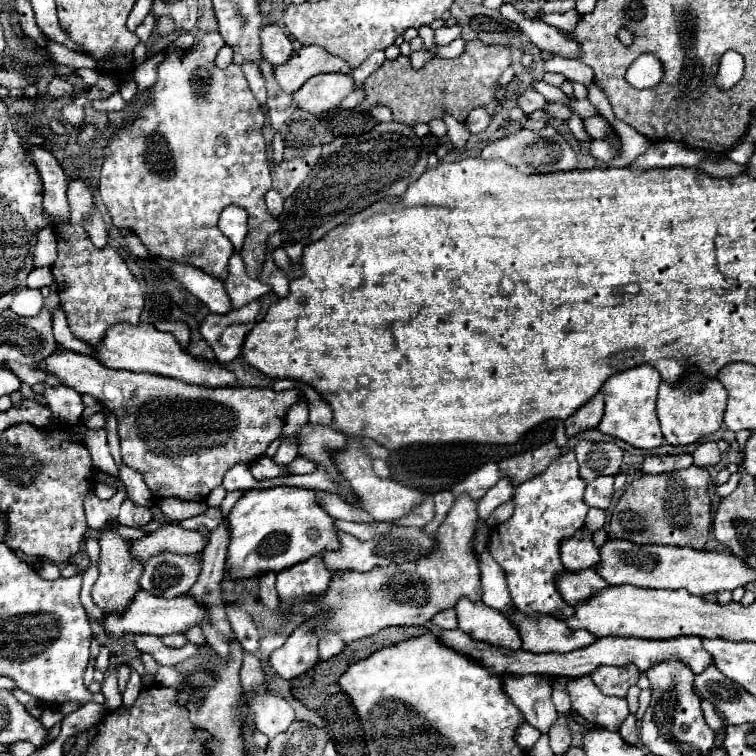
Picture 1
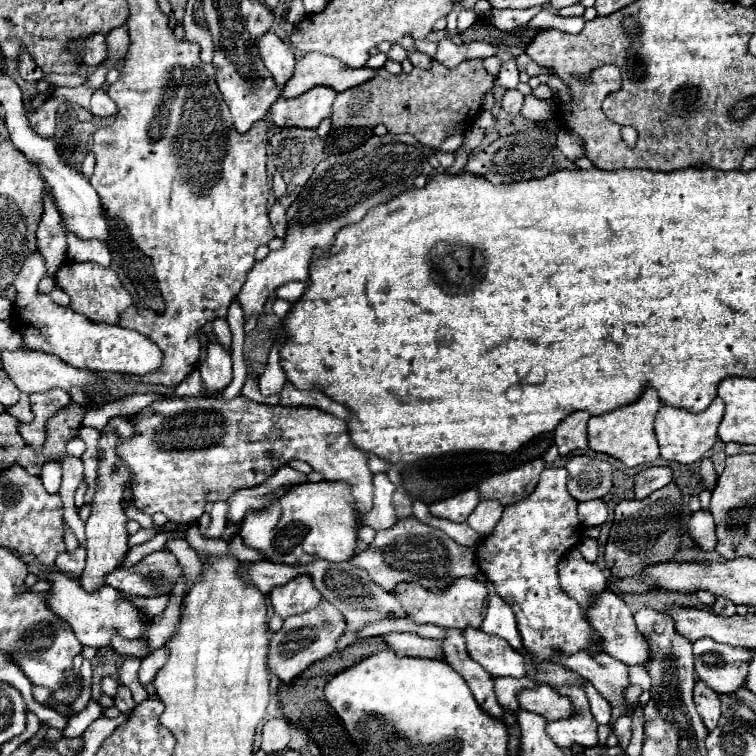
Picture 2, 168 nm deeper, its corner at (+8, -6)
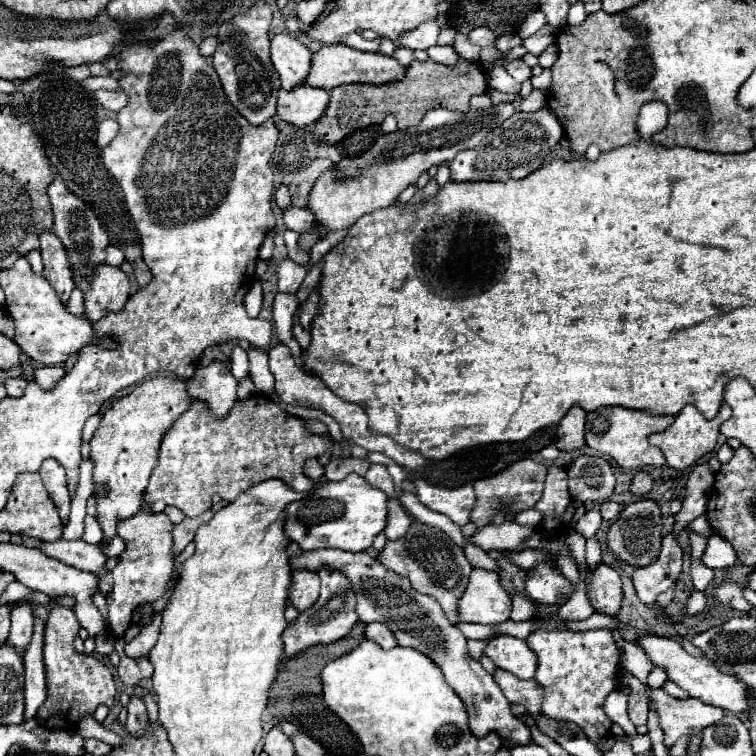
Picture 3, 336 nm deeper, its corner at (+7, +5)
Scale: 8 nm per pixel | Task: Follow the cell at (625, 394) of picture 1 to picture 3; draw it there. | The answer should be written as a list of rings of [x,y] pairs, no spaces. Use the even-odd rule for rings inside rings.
[[[601,407],[595,413],[587,413],[585,423],[585,443],[587,447],[611,457],[619,467],[623,469],[639,469],[639,467],[663,467],[665,455],[661,449],[649,445],[647,437],[657,431],[665,431],[673,425],[673,417],[661,417],[661,415],[645,415],[641,411],[625,409],[625,407]]]

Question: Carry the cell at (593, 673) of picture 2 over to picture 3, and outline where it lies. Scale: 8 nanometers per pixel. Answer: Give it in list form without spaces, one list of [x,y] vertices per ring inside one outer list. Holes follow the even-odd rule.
[[[623,673],[623,681],[621,681],[621,683],[623,683],[623,691],[625,691],[627,695],[637,693],[637,691],[645,691],[645,693],[649,695],[651,705],[655,705],[655,709],[657,709],[657,713],[659,713],[659,721],[661,721],[661,727],[663,727],[663,743],[665,743],[667,747],[673,747],[673,743],[675,743],[681,735],[699,733],[699,731],[703,731],[705,727],[717,723],[717,721],[725,715],[725,711],[723,711],[721,707],[705,705],[703,701],[697,701],[697,699],[685,699],[685,701],[681,701],[681,699],[671,697],[671,695],[665,693],[663,689],[645,687],[637,677],[633,677],[633,675],[629,675],[629,673]]]

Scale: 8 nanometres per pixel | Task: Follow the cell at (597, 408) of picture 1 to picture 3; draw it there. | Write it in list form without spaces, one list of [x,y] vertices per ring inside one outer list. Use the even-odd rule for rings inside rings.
[[[573,407],[557,427],[557,441],[555,447],[559,451],[575,451],[585,445],[583,439],[585,429],[585,411],[581,407]]]

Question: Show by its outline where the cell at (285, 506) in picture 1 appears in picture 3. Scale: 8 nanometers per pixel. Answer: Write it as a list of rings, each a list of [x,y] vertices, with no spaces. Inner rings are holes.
[[[351,473],[343,481],[329,481],[327,485],[317,485],[305,499],[295,501],[287,507],[285,533],[303,551],[309,549],[345,549],[345,551],[365,551],[373,545],[373,539],[387,525],[387,495],[371,487],[365,477]]]

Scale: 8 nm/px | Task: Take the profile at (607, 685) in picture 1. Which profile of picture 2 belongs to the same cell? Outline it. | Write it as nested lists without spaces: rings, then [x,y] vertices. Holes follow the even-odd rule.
[[[638,664],[628,668],[628,682],[630,682],[630,686],[632,684],[642,686],[642,690],[650,690],[652,687],[652,681],[650,676],[648,676],[648,672],[644,670],[644,666],[638,666]]]

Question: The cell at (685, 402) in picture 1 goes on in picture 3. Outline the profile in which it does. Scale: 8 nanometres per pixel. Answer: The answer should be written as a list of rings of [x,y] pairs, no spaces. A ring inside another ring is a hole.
[[[723,403],[721,411],[717,413],[715,419],[707,421],[697,409],[693,409],[693,405],[687,405],[677,417],[675,417],[675,423],[663,431],[663,433],[655,433],[649,437],[649,443],[659,447],[663,451],[663,455],[667,457],[667,465],[677,469],[677,471],[685,471],[687,467],[695,465],[701,457],[705,457],[707,453],[711,453],[717,445],[717,435],[719,435],[719,425],[723,421],[727,421],[731,417],[731,407],[727,403]]]

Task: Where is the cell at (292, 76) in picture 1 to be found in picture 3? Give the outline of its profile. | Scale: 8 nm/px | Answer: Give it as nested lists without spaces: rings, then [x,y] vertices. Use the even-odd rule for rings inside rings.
[[[325,45],[321,51],[313,55],[311,73],[307,77],[307,85],[321,87],[321,89],[335,89],[339,85],[351,85],[351,83],[367,83],[367,85],[389,85],[401,81],[405,77],[405,65],[395,61],[393,57],[381,55],[381,53],[367,53],[357,51],[345,45]]]

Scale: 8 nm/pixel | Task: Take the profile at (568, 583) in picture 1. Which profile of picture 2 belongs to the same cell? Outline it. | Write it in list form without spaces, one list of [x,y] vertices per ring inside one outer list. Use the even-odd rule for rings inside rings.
[[[606,590],[600,596],[596,596],[596,600],[592,600],[592,608],[584,610],[584,616],[588,624],[592,624],[594,632],[598,634],[600,644],[604,644],[604,652],[624,662],[626,666],[632,666],[632,664],[644,666],[648,662],[648,644],[644,644],[644,638],[636,632],[636,624],[630,608],[614,592]]]

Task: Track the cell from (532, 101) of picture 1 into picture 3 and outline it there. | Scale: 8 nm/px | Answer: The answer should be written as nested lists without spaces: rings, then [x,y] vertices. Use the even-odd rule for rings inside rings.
[[[493,67],[489,71],[485,71],[487,83],[491,89],[509,93],[509,95],[517,95],[519,93],[519,83],[505,71],[505,67]]]

